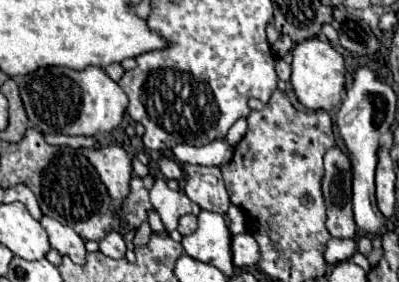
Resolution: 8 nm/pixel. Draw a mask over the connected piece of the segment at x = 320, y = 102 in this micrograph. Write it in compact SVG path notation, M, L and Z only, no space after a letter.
M311 38L295 44L291 62L291 86L297 100L309 110L331 110L341 104L341 92L345 88L345 64L339 52L329 42Z

